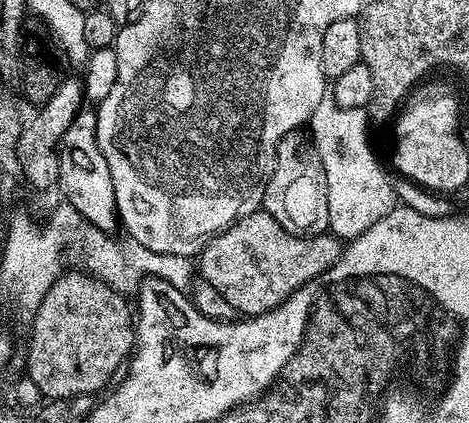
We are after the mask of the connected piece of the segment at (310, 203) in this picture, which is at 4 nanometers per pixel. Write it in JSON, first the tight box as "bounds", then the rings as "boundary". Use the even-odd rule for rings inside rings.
{"bounds":[261,132,329,237],"boundary":[[[304,132],[288,133],[279,143],[275,171],[261,203],[264,212],[271,214],[291,235],[317,237],[329,233],[327,171],[323,171],[323,159],[319,159],[319,151]]]}

